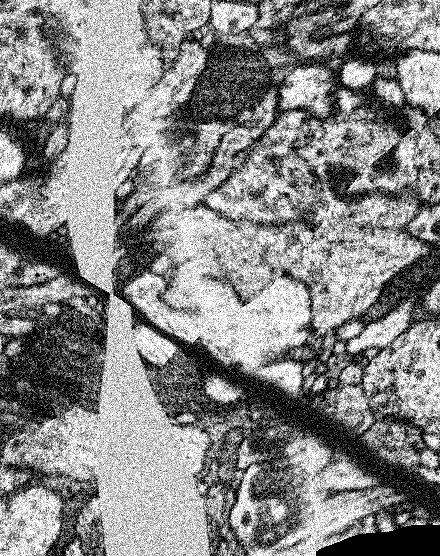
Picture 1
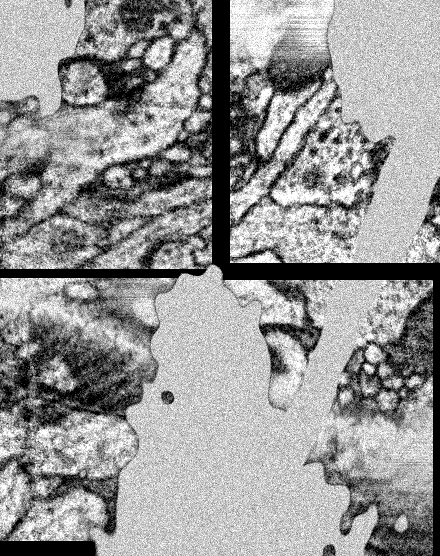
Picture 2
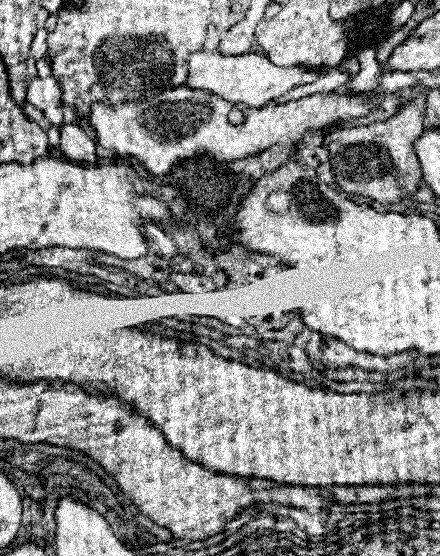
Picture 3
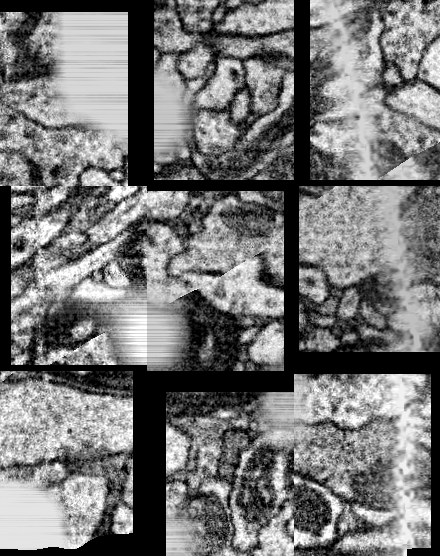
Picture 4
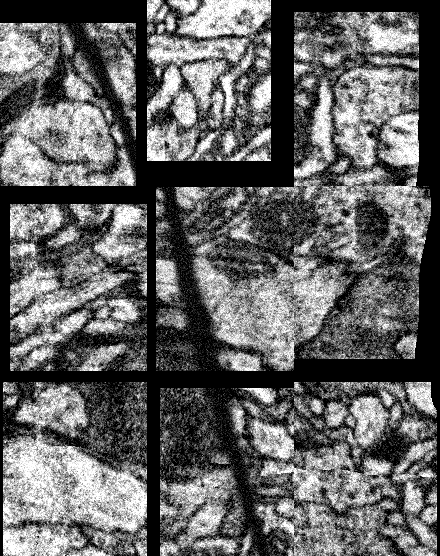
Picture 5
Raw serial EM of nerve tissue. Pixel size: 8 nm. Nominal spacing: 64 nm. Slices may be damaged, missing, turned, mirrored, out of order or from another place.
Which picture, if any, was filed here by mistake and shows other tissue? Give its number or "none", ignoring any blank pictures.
3

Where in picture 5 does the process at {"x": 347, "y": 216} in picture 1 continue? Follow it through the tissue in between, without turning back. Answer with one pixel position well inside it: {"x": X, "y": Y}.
{"x": 255, "y": 303}

